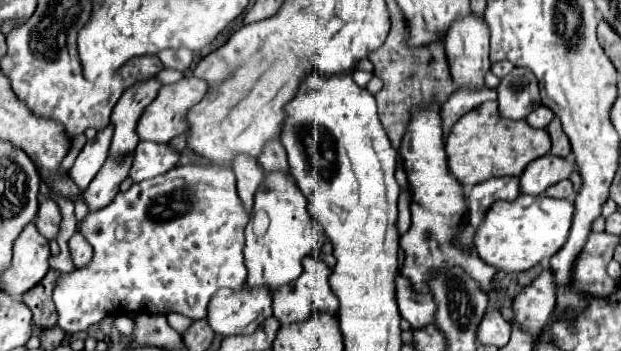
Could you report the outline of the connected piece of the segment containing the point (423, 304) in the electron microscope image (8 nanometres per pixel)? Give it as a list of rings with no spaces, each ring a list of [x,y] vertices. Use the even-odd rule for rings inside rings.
[[[399,275],[397,281],[397,303],[399,303],[399,313],[403,319],[407,319],[411,323],[413,329],[421,329],[423,325],[431,325],[435,323],[435,311],[437,311],[437,303],[433,301],[431,295],[419,295],[413,291],[411,283]]]

